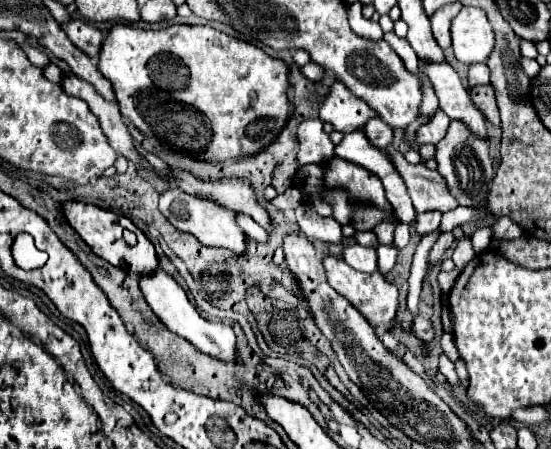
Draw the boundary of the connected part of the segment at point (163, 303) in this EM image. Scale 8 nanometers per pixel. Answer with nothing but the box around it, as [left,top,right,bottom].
[139,270,239,364]

